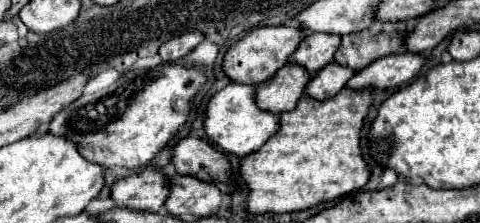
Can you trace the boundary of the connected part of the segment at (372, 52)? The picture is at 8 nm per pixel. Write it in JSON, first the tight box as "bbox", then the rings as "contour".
{"bbox":[334,21,410,71],"contour":[[[374,21],[360,33],[342,37],[342,45],[334,55],[334,61],[354,71],[364,69],[372,61],[398,53],[404,49],[404,39],[410,27],[406,21]]]}

